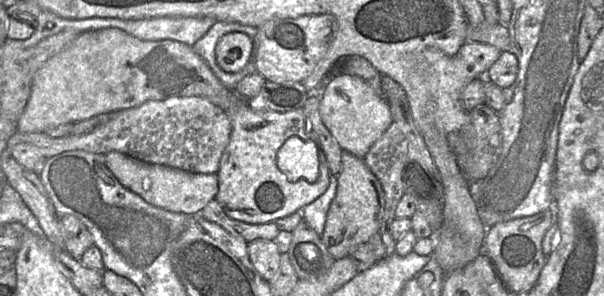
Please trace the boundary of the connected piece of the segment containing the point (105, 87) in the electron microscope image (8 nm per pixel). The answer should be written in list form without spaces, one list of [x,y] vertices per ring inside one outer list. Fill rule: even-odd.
[[[117,28],[82,32],[36,72],[28,103],[18,122],[18,130],[24,133],[45,133],[62,124],[73,124],[104,113],[137,107],[149,100],[164,100],[175,96],[207,98],[222,108],[231,120],[232,131],[220,160],[219,190],[216,195],[229,217],[252,224],[274,222],[280,217],[301,211],[328,188],[329,167],[318,143],[318,174],[315,178],[298,177],[297,180],[290,180],[277,165],[278,151],[289,137],[314,139],[303,108],[287,112],[254,110],[233,88],[221,83],[192,46],[175,40],[144,41]]]

